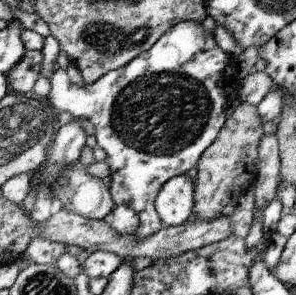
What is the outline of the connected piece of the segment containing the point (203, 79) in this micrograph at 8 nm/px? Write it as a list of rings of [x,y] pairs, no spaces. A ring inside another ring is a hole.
[[[181,21],[156,40],[149,50],[82,88],[71,84],[66,71],[56,64],[50,78],[51,90],[47,100],[58,112],[69,112],[75,119],[84,118],[93,123],[96,144],[107,154],[104,161],[110,170],[109,190],[113,202],[117,207],[128,206],[138,214],[140,225],[135,236],[143,240],[164,227],[154,205],[164,182],[191,170],[199,157],[215,142],[227,118],[225,111],[237,97],[239,82],[238,64],[217,46],[212,33],[205,30],[201,23]]]

